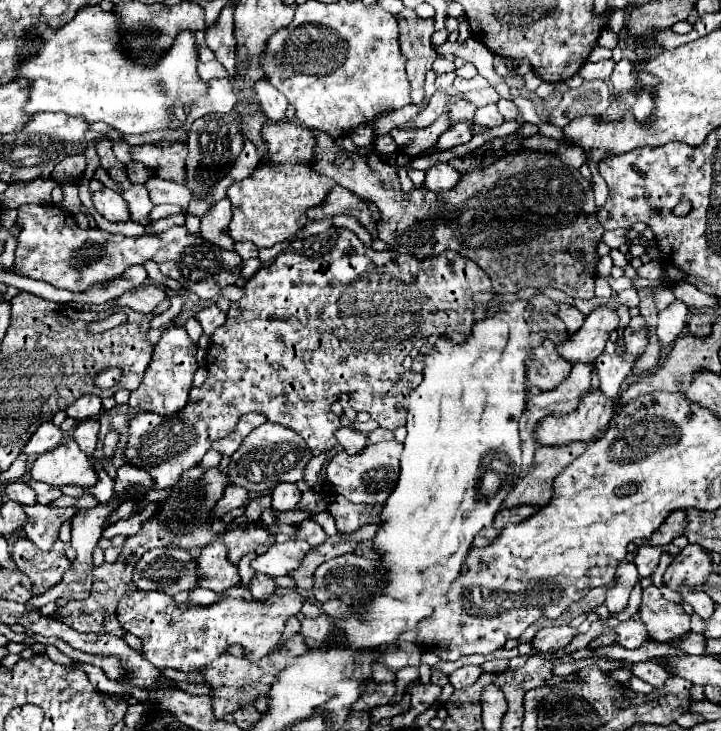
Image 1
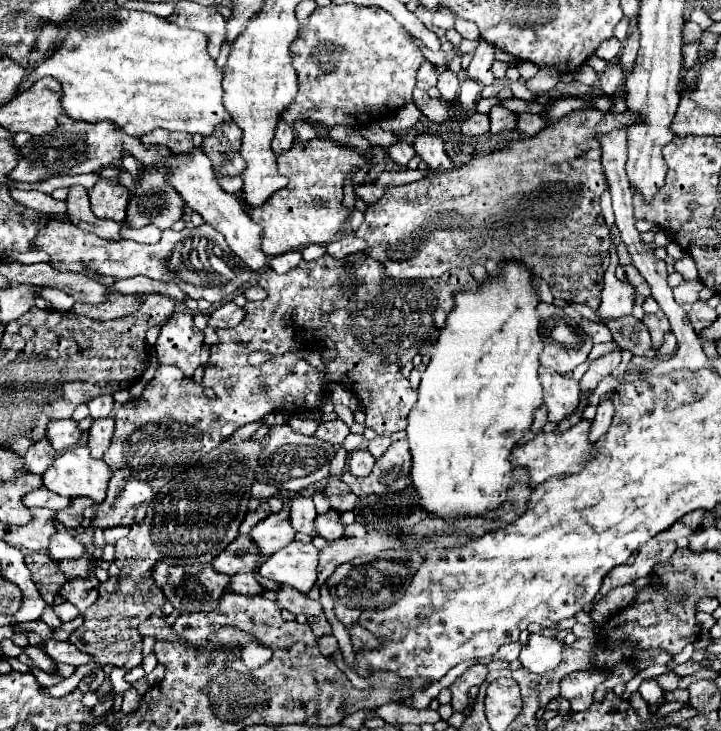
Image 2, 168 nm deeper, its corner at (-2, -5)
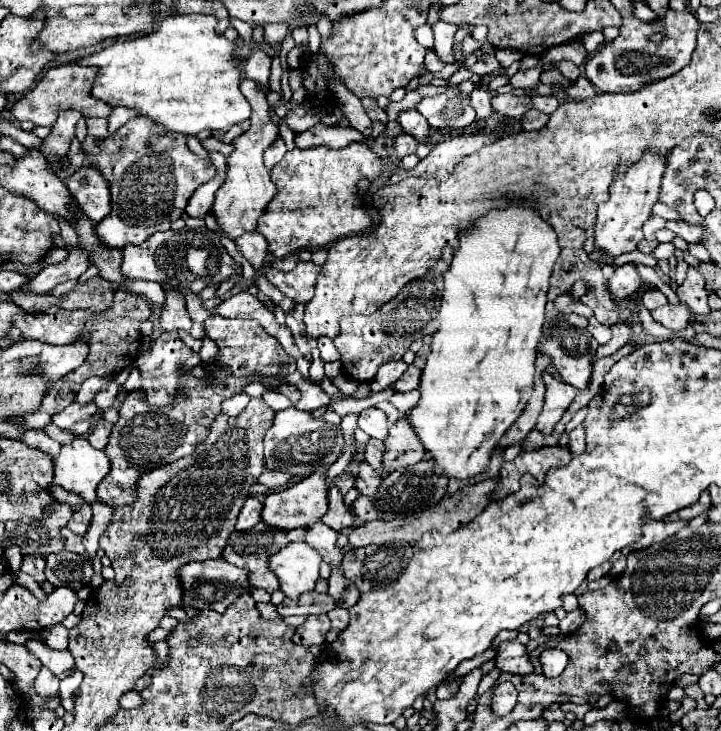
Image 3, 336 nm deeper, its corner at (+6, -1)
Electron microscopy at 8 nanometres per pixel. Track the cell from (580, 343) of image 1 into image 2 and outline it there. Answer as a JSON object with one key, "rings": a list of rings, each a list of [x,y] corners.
{"rings":[[[616,226],[610,229],[610,265],[604,274],[604,290],[601,294],[601,303],[598,312],[604,318],[618,318],[632,314],[636,288],[628,280],[618,280],[615,269],[619,264],[617,246],[622,242],[620,232]]]}

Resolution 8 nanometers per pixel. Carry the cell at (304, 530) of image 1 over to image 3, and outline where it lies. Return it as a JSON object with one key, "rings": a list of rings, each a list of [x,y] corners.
{"rings":[[[330,486],[330,488],[328,488],[328,514],[324,514],[322,522],[324,522],[326,526],[330,526],[332,530],[336,530],[336,532],[352,526],[352,522],[354,522],[352,512],[344,506],[342,500],[344,500],[344,498],[342,498],[342,494],[338,492],[338,488],[336,488],[336,486]]]}

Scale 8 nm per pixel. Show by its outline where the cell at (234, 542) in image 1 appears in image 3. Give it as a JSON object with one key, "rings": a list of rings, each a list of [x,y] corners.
{"rings":[[[316,470],[316,474],[310,474],[308,478],[300,480],[298,484],[292,484],[284,490],[278,490],[278,492],[270,492],[264,500],[262,522],[272,528],[278,528],[282,532],[290,532],[294,528],[306,526],[306,524],[322,518],[326,512],[326,506],[328,506],[324,478],[326,478],[326,470]]]}

